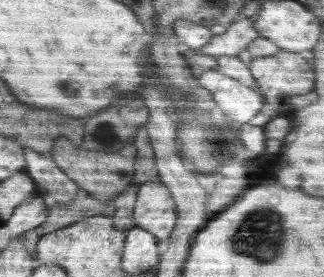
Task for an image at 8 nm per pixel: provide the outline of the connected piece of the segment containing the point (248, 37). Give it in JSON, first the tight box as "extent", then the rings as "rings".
{"extent":[196,16,260,57],"rings":[[[242,16],[231,25],[226,26],[226,31],[214,34],[214,38],[202,49],[196,52],[215,57],[226,55],[236,57],[241,51],[246,51],[252,40],[260,37],[254,27],[252,17]]]}

